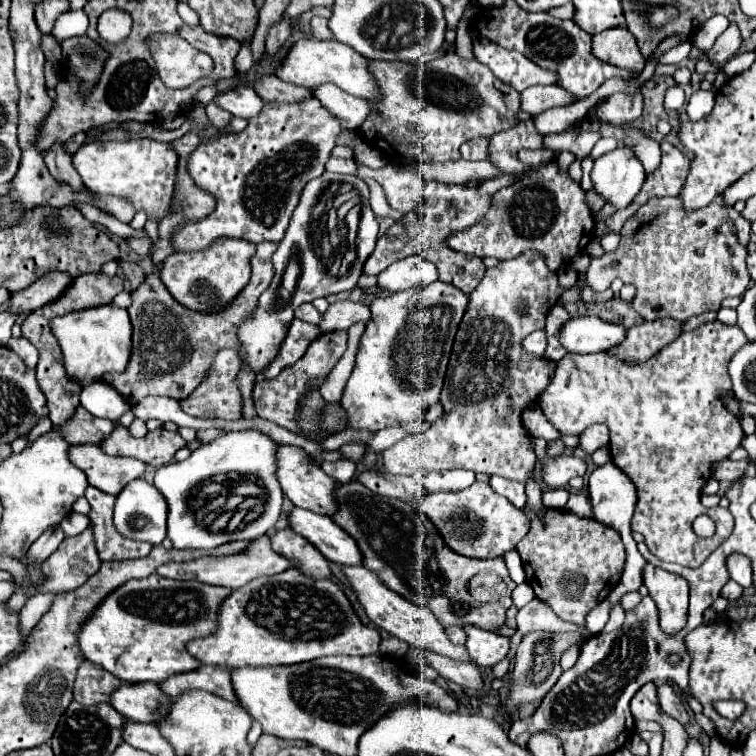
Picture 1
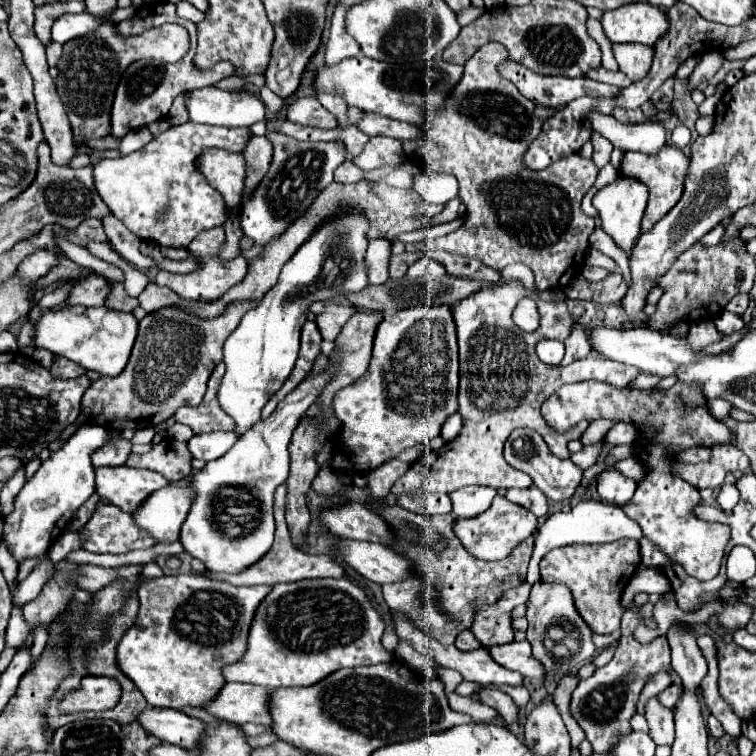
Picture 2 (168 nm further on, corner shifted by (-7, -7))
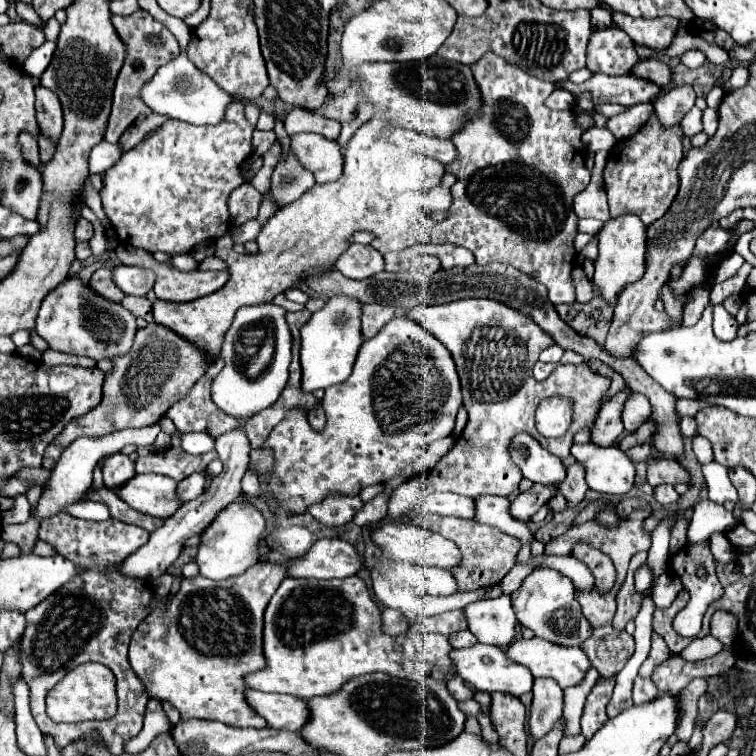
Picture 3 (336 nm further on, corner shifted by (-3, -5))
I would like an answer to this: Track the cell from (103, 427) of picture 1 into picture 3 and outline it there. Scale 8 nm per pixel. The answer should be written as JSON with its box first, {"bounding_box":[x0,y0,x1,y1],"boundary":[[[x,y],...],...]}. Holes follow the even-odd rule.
{"bounding_box":[102,452,136,488],"boundary":[[[116,452],[116,454],[108,456],[108,458],[104,458],[102,476],[104,476],[106,488],[116,488],[116,486],[128,482],[128,478],[132,478],[132,474],[136,474],[134,464],[126,454]]]}

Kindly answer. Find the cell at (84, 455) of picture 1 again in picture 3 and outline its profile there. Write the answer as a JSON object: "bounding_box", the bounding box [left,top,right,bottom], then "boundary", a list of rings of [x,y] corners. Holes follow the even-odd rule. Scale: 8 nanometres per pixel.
{"bounding_box":[112,474,180,518],"boundary":[[[136,474],[112,492],[116,492],[130,508],[158,518],[168,518],[180,508],[176,482],[160,474]]]}

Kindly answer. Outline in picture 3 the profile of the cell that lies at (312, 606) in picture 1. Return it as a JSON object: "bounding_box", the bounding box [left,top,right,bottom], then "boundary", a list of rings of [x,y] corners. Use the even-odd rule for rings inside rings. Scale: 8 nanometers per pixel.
{"bounding_box":[244,576,434,698],"boundary":[[[358,576],[344,580],[306,580],[306,578],[284,578],[274,592],[264,612],[264,658],[266,666],[258,672],[244,676],[248,688],[262,692],[282,692],[296,698],[324,696],[336,692],[344,680],[354,674],[386,672],[408,680],[424,680],[434,668],[428,662],[402,658],[394,650],[396,638],[382,634],[380,630],[380,608],[368,594],[366,584]]]}

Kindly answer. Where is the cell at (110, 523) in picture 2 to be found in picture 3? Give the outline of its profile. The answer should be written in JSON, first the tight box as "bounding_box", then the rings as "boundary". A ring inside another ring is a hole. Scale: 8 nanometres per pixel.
{"bounding_box":[22,514,150,754],"boundary":[[[56,514],[56,518],[48,518],[48,522],[40,522],[40,540],[52,544],[64,558],[74,560],[76,566],[84,570],[82,576],[68,582],[68,586],[56,590],[56,594],[48,596],[42,604],[34,606],[26,612],[26,630],[22,636],[22,678],[30,686],[30,702],[32,716],[38,728],[50,734],[58,746],[64,746],[76,738],[90,734],[92,730],[100,730],[106,746],[112,754],[122,754],[124,746],[130,738],[138,736],[142,730],[142,716],[148,702],[148,694],[142,688],[140,678],[128,664],[128,642],[136,626],[148,616],[150,598],[144,596],[144,584],[136,584],[136,590],[124,590],[124,578],[116,572],[104,572],[106,568],[116,568],[128,554],[138,550],[148,538],[150,532],[136,526],[126,524],[116,518],[108,518],[102,522],[80,520],[70,514]],[[108,592],[126,594],[126,598],[108,598]],[[98,662],[108,666],[116,676],[118,690],[118,714],[100,724],[56,724],[46,716],[44,698],[46,694],[64,678],[70,670],[80,664]]]}

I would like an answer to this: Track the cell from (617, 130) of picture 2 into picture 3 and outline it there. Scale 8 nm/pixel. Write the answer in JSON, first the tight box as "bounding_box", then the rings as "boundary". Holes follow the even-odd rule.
{"bounding_box":[654,84,696,128],"boundary":[[[690,84],[676,86],[676,88],[664,92],[654,102],[656,118],[660,120],[660,124],[664,128],[676,126],[676,124],[680,124],[680,120],[684,118],[684,114],[694,106],[694,100],[696,100],[696,94],[694,94],[694,90],[692,90]]]}

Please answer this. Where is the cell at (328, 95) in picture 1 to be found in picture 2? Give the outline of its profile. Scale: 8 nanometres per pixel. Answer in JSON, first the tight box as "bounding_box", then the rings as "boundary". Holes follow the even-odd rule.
{"bounding_box":[358,114,424,142],"boundary":[[[366,114],[360,120],[358,128],[368,136],[390,136],[390,138],[396,138],[402,142],[404,140],[416,140],[416,138],[424,136],[420,126],[412,126],[412,124],[392,120],[386,116],[378,116],[378,114]]]}

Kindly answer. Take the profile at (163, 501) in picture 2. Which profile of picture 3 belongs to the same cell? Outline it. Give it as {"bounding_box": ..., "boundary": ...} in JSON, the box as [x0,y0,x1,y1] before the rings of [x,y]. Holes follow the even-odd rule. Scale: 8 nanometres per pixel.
{"bounding_box":[176,472,206,504],"boundary":[[[196,472],[196,474],[188,476],[188,478],[184,478],[182,482],[178,482],[176,494],[178,494],[178,500],[184,504],[184,502],[190,502],[196,496],[200,496],[204,492],[204,488],[206,488],[204,474],[202,472]]]}

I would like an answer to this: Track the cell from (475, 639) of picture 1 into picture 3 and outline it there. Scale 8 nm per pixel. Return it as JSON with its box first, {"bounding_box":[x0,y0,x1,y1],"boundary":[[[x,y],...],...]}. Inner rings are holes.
{"bounding_box":[504,638,590,688],"boundary":[[[530,638],[530,640],[514,640],[506,650],[504,654],[512,660],[512,662],[518,662],[522,666],[526,666],[534,678],[554,678],[562,688],[568,688],[568,686],[576,686],[584,674],[588,672],[590,668],[590,660],[588,656],[584,654],[582,648],[574,646],[574,648],[564,648],[564,646],[558,646],[558,644],[552,644],[548,640],[542,640],[542,638]]]}

